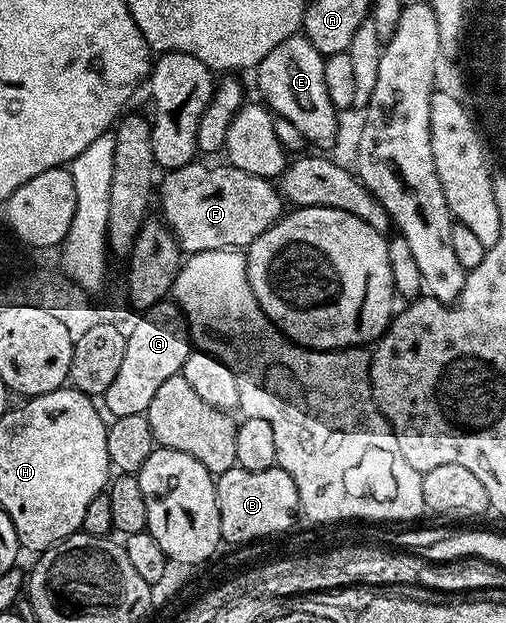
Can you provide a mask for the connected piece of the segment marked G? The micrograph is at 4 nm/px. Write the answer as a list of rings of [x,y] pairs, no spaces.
[[[173,301],[152,305],[148,314],[138,317],[134,328],[129,328],[124,361],[104,396],[105,410],[110,410],[114,419],[145,415],[148,405],[152,405],[152,397],[156,397],[156,389],[160,389],[160,385],[164,385],[168,377],[181,372],[184,357],[188,357],[191,349],[192,340],[186,320],[182,318],[182,308]]]

